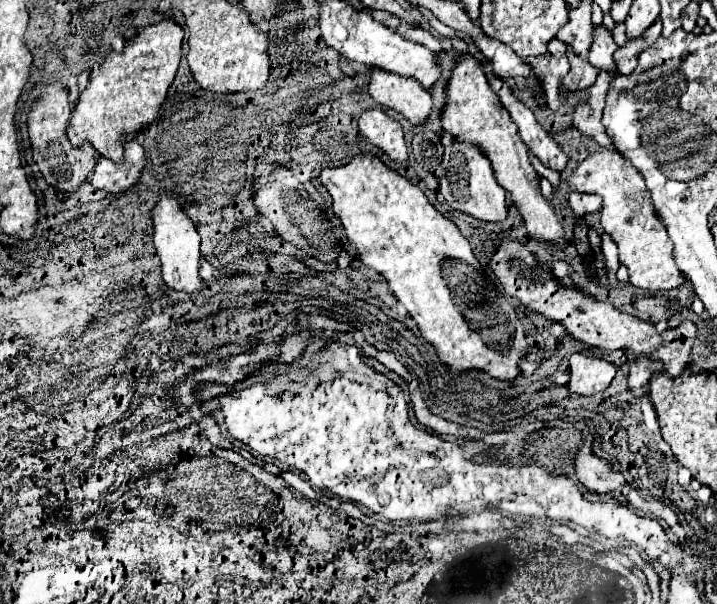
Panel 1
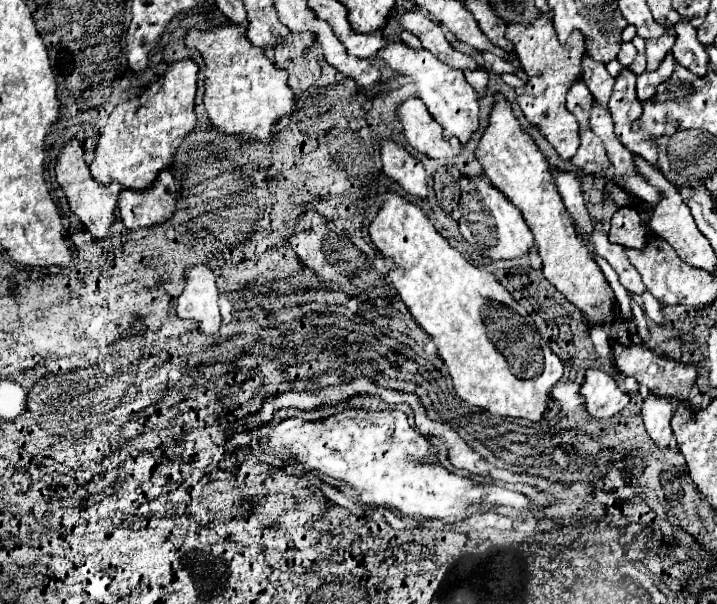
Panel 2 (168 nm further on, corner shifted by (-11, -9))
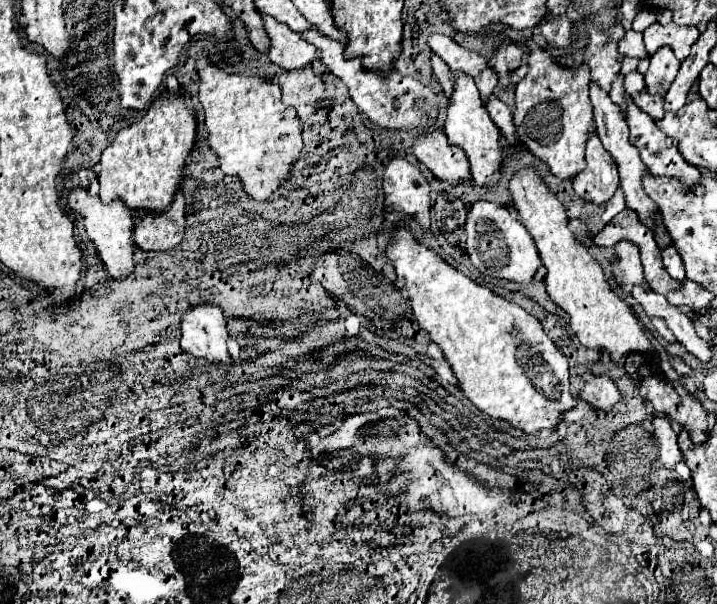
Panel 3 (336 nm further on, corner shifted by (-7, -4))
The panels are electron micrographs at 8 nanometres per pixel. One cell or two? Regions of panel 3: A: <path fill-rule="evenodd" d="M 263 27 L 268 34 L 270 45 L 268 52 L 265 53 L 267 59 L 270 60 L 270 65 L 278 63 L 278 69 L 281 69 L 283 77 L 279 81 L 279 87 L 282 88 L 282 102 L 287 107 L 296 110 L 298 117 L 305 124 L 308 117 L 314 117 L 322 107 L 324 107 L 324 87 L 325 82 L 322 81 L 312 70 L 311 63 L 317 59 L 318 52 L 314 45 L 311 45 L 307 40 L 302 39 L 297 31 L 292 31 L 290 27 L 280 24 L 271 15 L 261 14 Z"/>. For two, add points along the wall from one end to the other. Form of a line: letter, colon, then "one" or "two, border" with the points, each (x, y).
A: two, border (310, 66), (284, 69), (282, 71)

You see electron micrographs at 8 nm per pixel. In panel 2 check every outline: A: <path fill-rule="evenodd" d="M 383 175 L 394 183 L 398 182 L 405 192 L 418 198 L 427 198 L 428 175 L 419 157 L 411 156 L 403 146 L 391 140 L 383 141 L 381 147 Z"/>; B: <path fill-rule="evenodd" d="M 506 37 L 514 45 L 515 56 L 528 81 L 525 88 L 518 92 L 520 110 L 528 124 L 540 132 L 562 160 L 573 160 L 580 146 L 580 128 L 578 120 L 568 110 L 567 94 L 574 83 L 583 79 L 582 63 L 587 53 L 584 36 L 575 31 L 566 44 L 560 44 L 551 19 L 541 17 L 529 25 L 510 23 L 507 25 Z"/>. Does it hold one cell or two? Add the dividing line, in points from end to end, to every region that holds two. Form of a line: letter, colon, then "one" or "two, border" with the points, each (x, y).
A: one
B: one

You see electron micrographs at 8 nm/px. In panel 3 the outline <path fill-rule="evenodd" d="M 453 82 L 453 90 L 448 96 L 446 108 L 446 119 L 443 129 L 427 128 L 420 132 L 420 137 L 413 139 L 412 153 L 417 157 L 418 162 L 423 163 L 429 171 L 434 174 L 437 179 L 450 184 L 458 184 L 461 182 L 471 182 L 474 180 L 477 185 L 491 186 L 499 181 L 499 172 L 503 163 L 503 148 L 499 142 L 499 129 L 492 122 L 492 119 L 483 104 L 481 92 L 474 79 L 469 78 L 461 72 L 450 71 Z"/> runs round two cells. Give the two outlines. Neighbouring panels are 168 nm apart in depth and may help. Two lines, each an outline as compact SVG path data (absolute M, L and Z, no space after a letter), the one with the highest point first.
M450 71L453 82L453 90L448 96L446 108L446 119L443 125L446 138L450 145L457 145L466 154L470 163L471 180L477 185L491 186L499 181L499 172L503 163L503 148L499 142L499 129L483 104L481 92L474 79L469 78L461 72Z
M432 127L413 139L412 153L437 179L450 184L471 182L470 163L461 147L450 145L445 131Z

